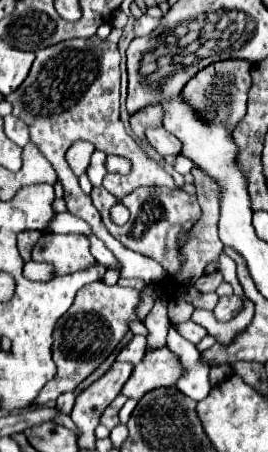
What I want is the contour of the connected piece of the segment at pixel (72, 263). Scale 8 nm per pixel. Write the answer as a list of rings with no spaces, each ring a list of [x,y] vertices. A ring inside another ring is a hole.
[[[43,235],[32,250],[33,261],[45,261],[55,267],[57,275],[75,273],[95,263],[85,235]]]

